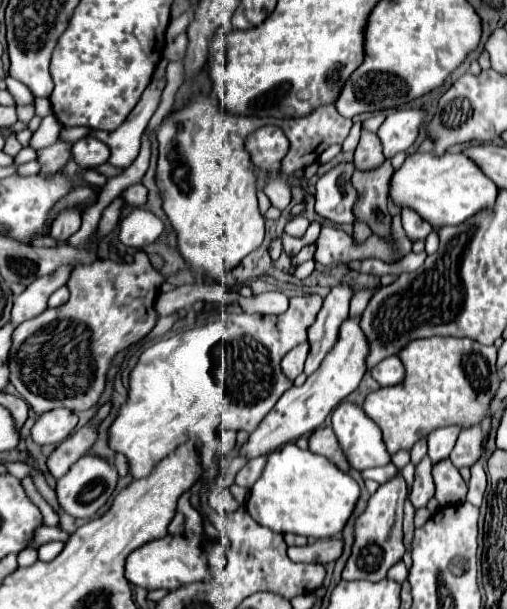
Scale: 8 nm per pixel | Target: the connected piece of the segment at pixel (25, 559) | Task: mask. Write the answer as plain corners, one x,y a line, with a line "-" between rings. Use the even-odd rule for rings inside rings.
26,548
18,554
18,566
30,566
38,560
38,548

